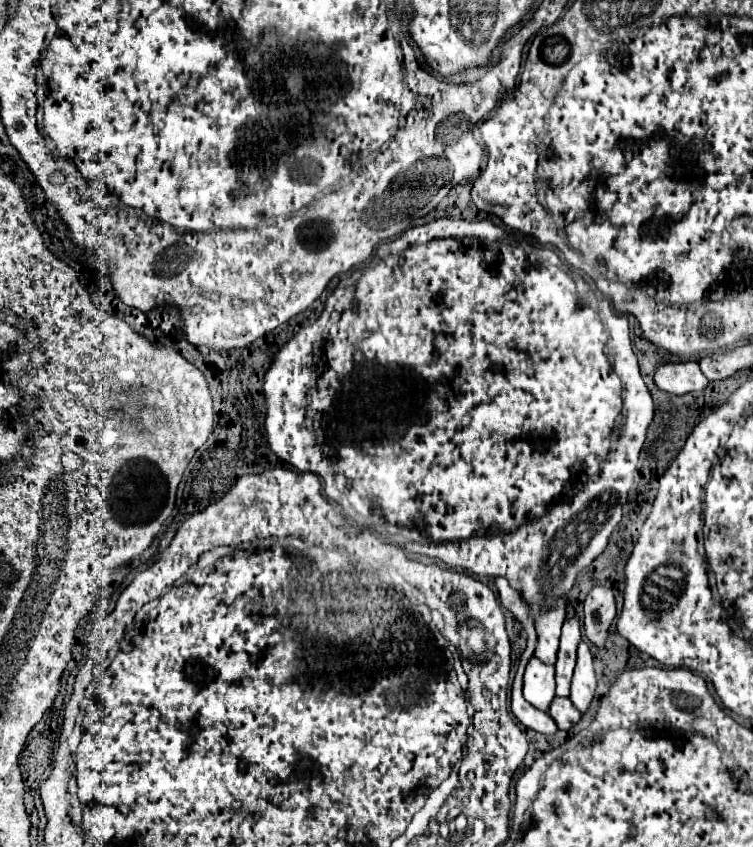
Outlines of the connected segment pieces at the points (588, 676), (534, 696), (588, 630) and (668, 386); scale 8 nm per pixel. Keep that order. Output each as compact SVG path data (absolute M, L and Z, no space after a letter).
M584 641L578 647L578 663L574 669L574 679L572 679L572 691L570 691L570 701L580 713L586 713L592 699L596 693L596 675L594 675L594 665L592 665L592 653Z
M532 657L524 673L524 699L540 711L548 711L554 699L554 667Z
M594 587L584 601L584 635L598 649L604 647L614 617L614 593L606 587Z
M696 361L660 365L654 375L654 381L662 391L668 391L672 395L686 395L708 387L708 379L702 375Z

